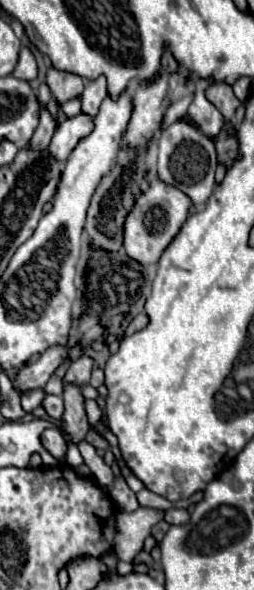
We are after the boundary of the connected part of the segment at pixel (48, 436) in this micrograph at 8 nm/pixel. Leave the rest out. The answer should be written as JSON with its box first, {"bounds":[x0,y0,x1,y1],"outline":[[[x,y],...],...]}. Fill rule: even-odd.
{"bounds":[42,427,68,461],"outline":[[[50,427],[42,433],[42,445],[46,447],[46,451],[52,453],[52,457],[56,457],[58,461],[66,457],[66,451],[68,451],[68,443],[66,439],[62,437],[62,433],[56,429],[56,427]]]}

